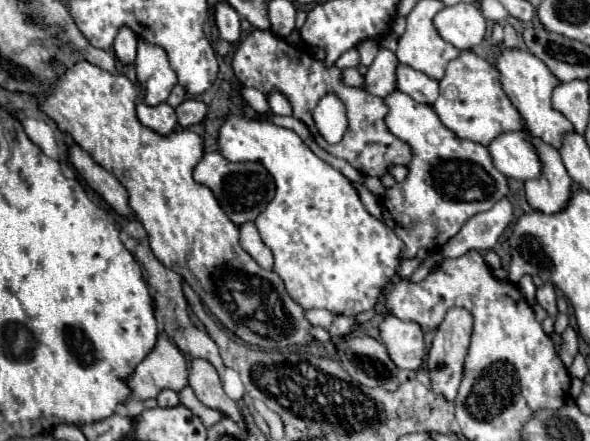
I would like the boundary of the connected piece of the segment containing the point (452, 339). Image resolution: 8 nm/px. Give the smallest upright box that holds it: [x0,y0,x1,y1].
[426,309,472,401]

